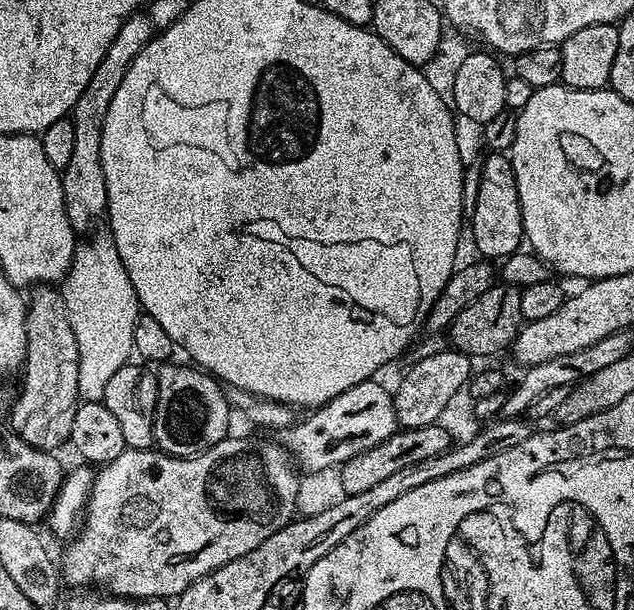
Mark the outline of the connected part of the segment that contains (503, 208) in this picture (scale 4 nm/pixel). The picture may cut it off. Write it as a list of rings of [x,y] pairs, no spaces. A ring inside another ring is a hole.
[[[490,152],[481,161],[481,166],[475,213],[468,218],[468,232],[474,235],[474,244],[482,255],[479,257],[494,261],[500,259],[501,256],[510,256],[514,251],[517,253],[523,247],[520,194],[516,190],[516,174],[512,170],[509,155]],[[486,256],[491,256],[491,258]]]

